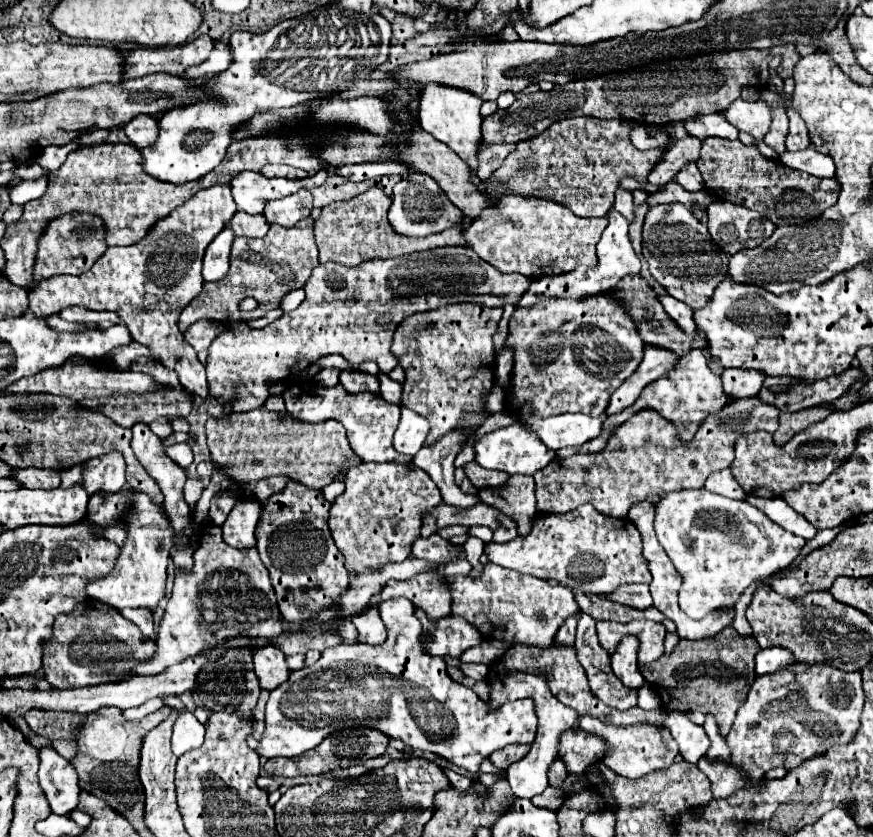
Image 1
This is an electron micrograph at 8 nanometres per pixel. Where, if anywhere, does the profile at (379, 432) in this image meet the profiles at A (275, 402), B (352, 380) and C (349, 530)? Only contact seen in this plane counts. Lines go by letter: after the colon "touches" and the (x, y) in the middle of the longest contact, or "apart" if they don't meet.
A: touches (284, 403)
B: touches (358, 392)
C: touches (386, 462)

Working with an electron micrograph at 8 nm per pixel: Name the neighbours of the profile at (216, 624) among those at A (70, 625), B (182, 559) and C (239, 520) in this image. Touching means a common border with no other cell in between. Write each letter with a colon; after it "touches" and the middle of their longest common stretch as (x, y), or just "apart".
A: touches (149, 659)
B: touches (192, 564)
C: touches (233, 546)

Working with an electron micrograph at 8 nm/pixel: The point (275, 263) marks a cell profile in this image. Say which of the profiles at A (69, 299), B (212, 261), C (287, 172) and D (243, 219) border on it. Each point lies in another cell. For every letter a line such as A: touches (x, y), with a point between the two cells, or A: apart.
A: touches (185, 307)
B: touches (228, 264)
C: apart
D: touches (254, 237)

